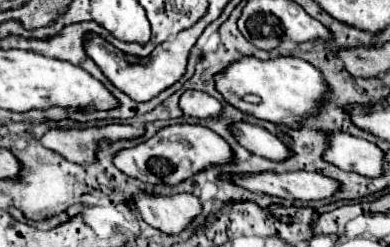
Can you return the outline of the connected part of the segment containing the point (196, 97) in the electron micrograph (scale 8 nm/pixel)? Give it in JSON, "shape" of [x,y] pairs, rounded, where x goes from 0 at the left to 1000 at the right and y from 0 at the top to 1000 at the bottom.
{"shape":[[[472,368],[462,441],[472,449],[472,466],[508,482],[559,482],[569,466],[569,417],[518,368]]]}

